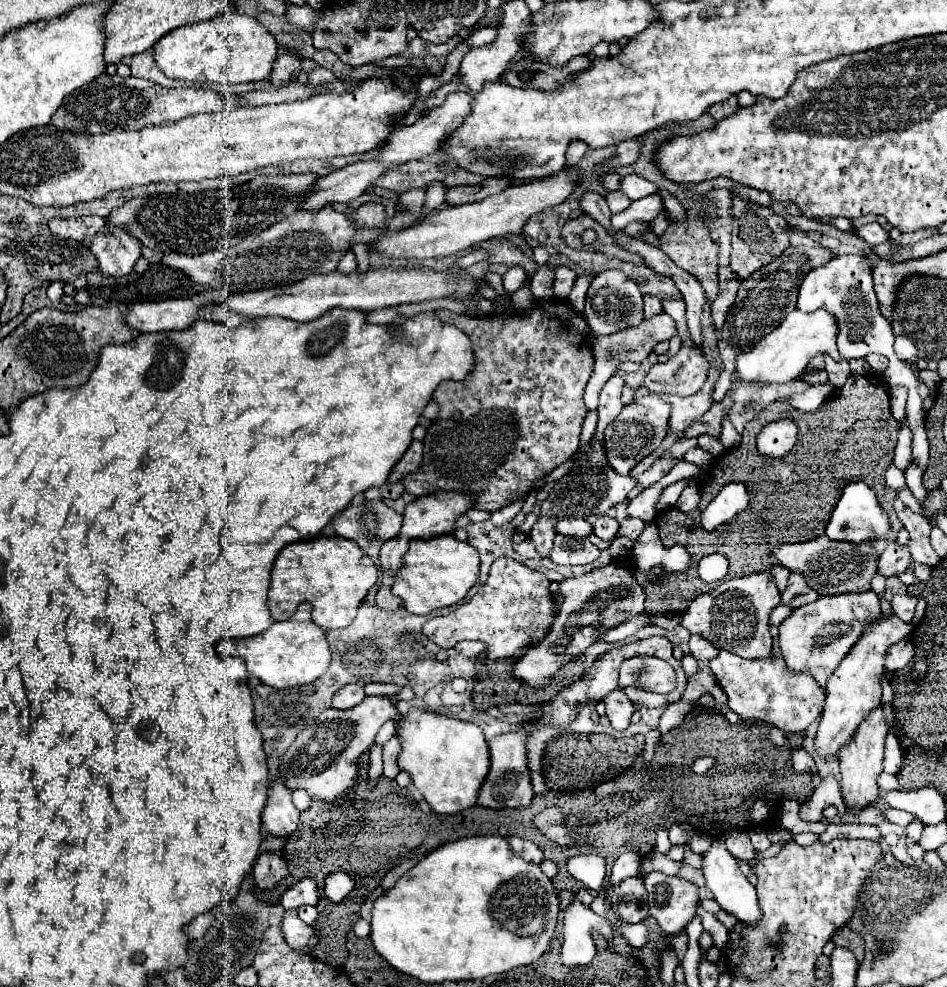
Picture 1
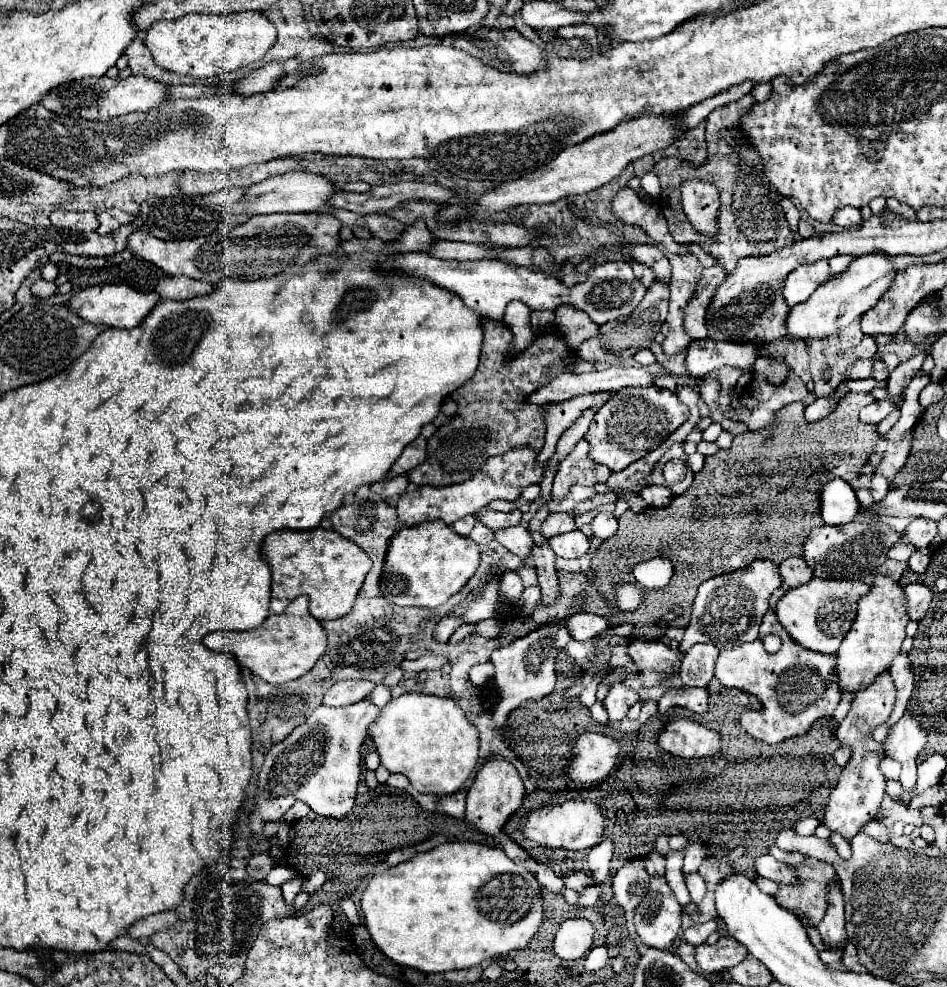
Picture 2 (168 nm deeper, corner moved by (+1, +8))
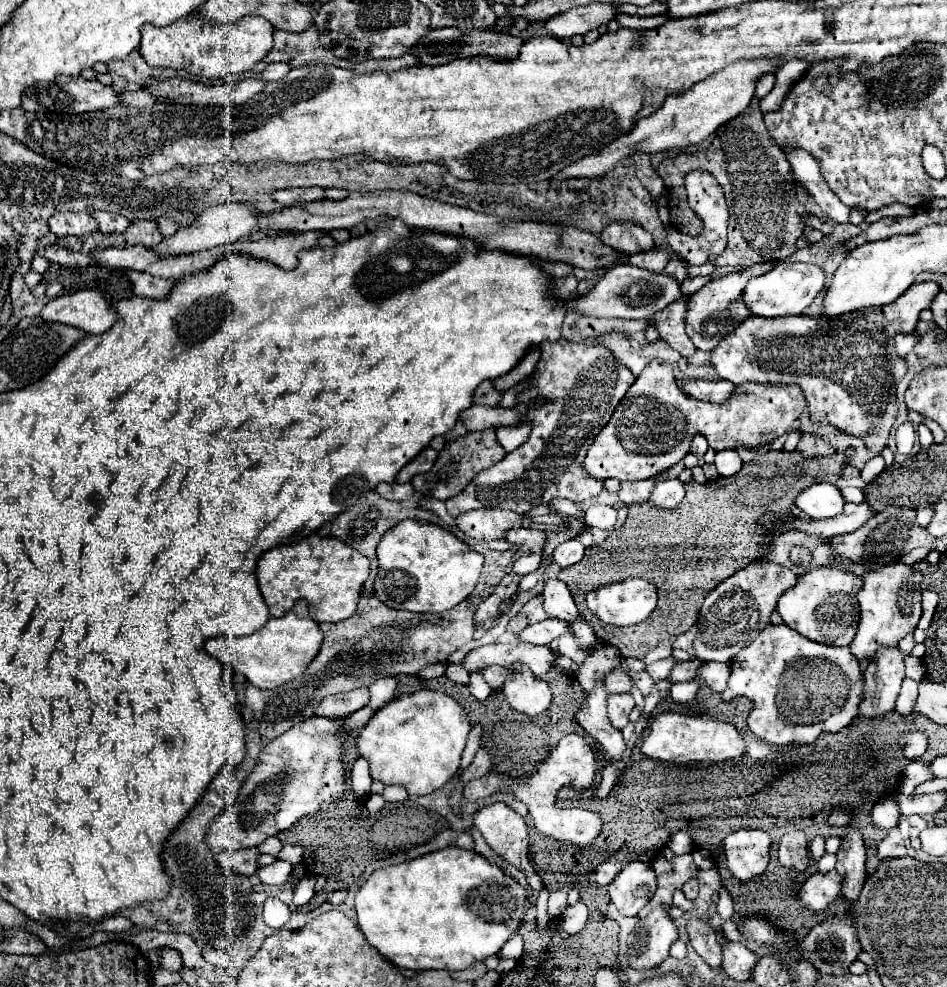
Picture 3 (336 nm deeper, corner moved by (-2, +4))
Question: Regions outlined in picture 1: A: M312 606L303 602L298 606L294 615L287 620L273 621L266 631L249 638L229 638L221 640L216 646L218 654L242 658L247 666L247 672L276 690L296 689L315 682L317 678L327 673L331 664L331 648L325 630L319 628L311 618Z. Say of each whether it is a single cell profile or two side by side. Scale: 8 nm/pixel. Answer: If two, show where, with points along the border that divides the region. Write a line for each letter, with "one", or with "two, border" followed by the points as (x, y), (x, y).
A: one

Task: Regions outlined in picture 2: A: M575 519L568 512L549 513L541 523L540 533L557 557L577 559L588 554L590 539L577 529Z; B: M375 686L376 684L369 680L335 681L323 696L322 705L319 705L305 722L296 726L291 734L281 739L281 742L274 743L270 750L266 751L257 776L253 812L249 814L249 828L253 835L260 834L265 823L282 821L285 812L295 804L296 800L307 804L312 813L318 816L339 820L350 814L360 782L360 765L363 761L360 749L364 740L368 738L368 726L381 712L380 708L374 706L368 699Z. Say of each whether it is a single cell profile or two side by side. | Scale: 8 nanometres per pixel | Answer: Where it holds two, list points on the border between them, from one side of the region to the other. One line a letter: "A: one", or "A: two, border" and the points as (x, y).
A: two, border (576, 529), (565, 533), (558, 533), (547, 539)
B: two, border (367, 699), (361, 699), (341, 706), (322, 705)

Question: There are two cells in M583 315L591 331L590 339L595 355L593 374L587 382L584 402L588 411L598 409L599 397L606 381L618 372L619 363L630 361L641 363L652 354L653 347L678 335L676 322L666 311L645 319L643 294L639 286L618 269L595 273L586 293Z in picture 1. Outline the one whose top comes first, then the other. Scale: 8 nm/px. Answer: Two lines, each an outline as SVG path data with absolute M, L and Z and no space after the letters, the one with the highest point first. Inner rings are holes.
M618 269L595 273L586 293L583 315L593 335L608 336L640 325L645 319L639 286Z
M662 311L661 314L653 316L650 319L643 319L640 325L636 327L619 330L608 336L591 334L590 339L596 360L592 377L590 381L587 382L584 394L584 402L586 403L588 411L598 409L600 392L602 388L604 388L606 381L618 372L617 367L619 363L627 360L641 363L652 354L651 351L656 344L662 342L662 340L670 340L670 338L674 338L674 336L679 336L678 328L676 322L674 322L666 311Z

